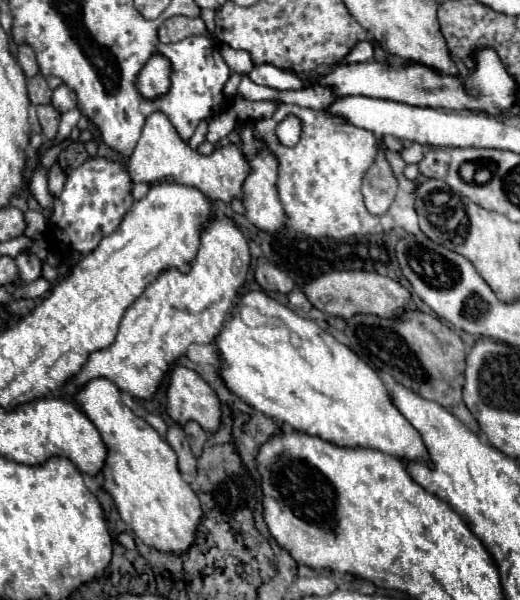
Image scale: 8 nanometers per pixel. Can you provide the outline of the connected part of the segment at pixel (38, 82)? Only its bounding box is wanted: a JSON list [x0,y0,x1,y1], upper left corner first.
[28,74,52,106]

